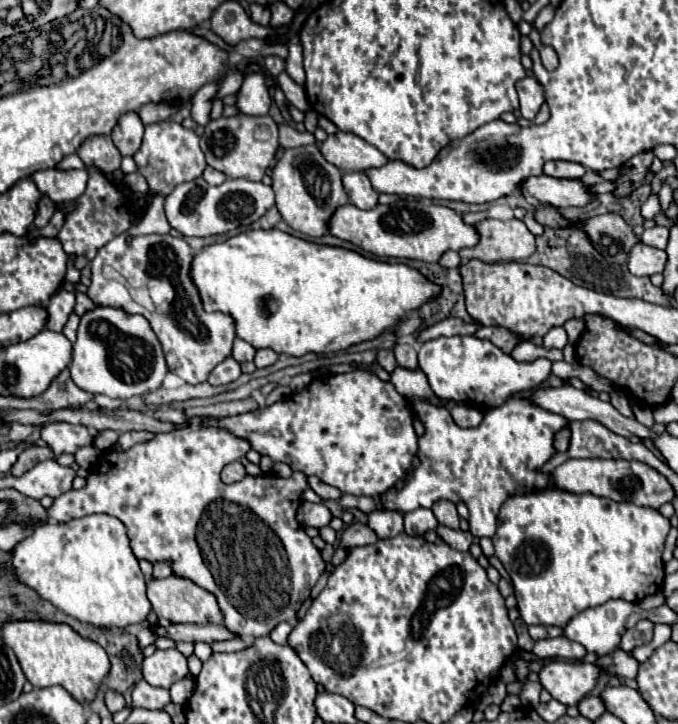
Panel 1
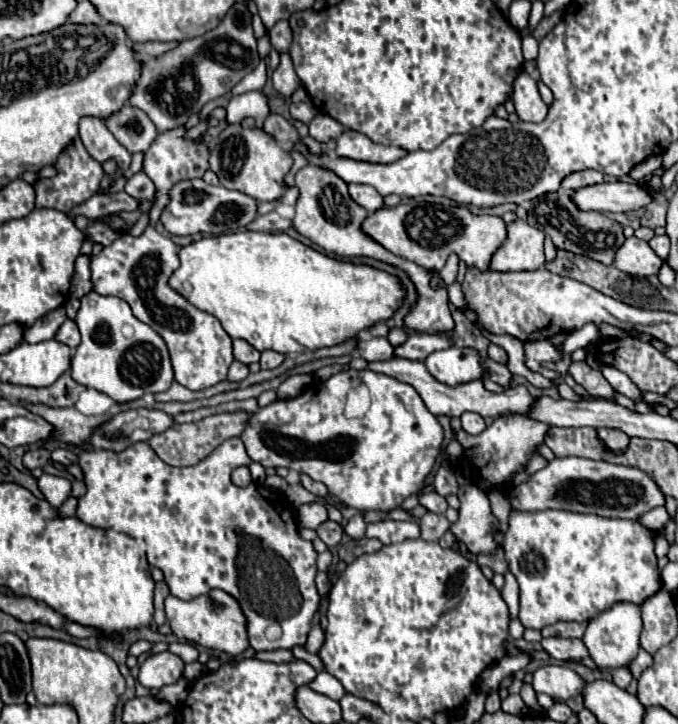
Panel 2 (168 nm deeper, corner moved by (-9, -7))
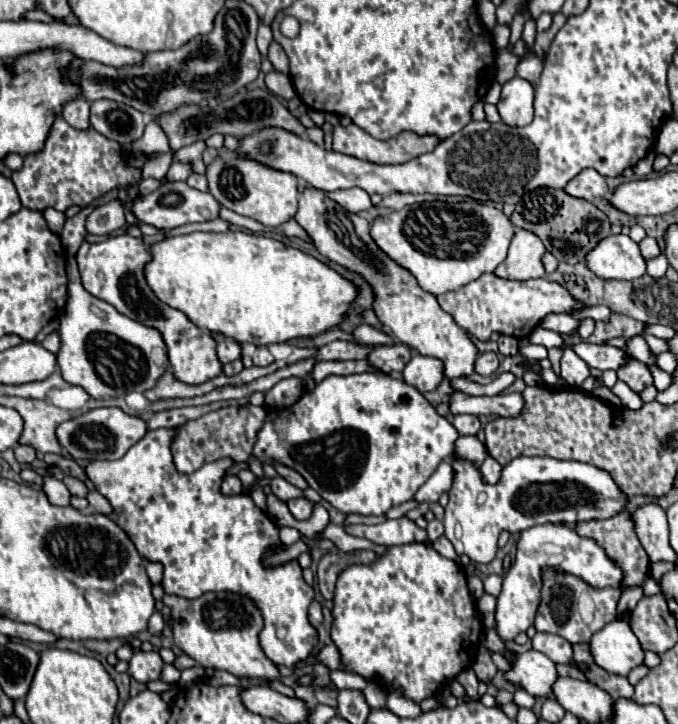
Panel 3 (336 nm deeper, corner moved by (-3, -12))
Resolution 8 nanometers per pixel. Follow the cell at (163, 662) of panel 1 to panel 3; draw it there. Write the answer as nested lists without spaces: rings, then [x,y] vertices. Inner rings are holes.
[[[135,652],[129,660],[129,674],[133,680],[147,684],[153,680],[161,680],[163,660],[157,652]]]

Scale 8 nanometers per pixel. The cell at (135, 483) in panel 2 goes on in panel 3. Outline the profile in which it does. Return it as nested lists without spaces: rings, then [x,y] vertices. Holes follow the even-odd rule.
[[[159,428],[159,430],[149,430],[147,432],[147,436],[143,436],[143,440],[139,440],[135,446],[131,446],[129,448],[129,452],[123,456],[123,458],[119,458],[119,460],[93,460],[93,462],[89,462],[87,466],[85,466],[85,472],[87,472],[87,478],[93,482],[93,486],[95,486],[95,490],[99,492],[99,494],[103,494],[107,500],[109,500],[109,504],[113,506],[113,512],[109,514],[109,518],[119,526],[119,528],[123,528],[125,532],[127,532],[127,536],[131,538],[131,542],[135,544],[135,548],[139,550],[139,554],[145,558],[145,560],[149,560],[149,562],[159,562],[161,566],[163,566],[163,590],[165,590],[165,594],[177,594],[177,596],[183,596],[183,598],[199,598],[199,596],[203,596],[205,592],[233,592],[233,594],[241,594],[241,596],[245,596],[245,598],[249,598],[251,602],[255,602],[255,606],[261,610],[261,616],[263,616],[263,630],[259,632],[259,642],[261,642],[261,648],[263,648],[263,652],[265,652],[265,656],[271,660],[271,662],[275,662],[275,664],[283,664],[283,666],[289,666],[289,668],[293,668],[299,660],[305,660],[311,652],[313,652],[313,646],[317,644],[317,632],[315,632],[315,628],[309,624],[309,620],[307,620],[307,608],[309,608],[309,604],[313,602],[313,588],[303,580],[303,570],[301,570],[301,566],[299,566],[299,562],[297,560],[289,560],[289,562],[285,562],[285,564],[277,564],[277,566],[265,566],[263,564],[263,556],[265,556],[265,552],[269,550],[269,548],[279,548],[279,546],[283,546],[281,544],[281,538],[279,538],[279,528],[277,528],[277,524],[261,510],[261,508],[257,508],[255,506],[255,502],[251,500],[251,496],[243,496],[243,494],[239,494],[239,496],[225,496],[225,494],[221,494],[221,482],[223,482],[223,478],[225,478],[225,474],[227,474],[227,470],[233,466],[233,460],[225,460],[225,458],[221,458],[221,460],[215,460],[215,462],[211,462],[211,464],[203,464],[203,468],[199,468],[197,472],[193,472],[193,474],[179,474],[179,472],[175,472],[175,466],[171,464],[171,450],[169,450],[169,444],[171,444],[171,430],[165,430],[165,428]],[[279,628],[285,628],[287,630],[287,634],[285,634],[285,640],[279,640],[277,638],[277,630]]]

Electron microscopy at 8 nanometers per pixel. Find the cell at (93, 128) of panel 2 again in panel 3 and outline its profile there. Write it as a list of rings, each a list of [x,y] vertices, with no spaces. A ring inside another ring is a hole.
[[[79,98],[79,100],[71,100],[71,104],[65,104],[63,106],[63,112],[61,112],[63,120],[77,128],[77,130],[89,130],[89,102]]]

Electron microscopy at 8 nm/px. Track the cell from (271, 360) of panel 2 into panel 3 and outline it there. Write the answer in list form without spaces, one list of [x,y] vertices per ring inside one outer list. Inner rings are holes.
[[[265,346],[255,348],[251,358],[253,358],[253,364],[255,364],[255,366],[269,366],[269,364],[275,360],[275,358],[271,356],[271,352],[269,352]]]

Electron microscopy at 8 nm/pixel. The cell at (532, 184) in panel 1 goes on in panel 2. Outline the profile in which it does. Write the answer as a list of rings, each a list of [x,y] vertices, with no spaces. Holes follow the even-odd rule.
[[[599,183],[589,185],[573,193],[573,201],[583,211],[613,211],[613,213],[629,213],[641,207],[647,207],[653,201],[651,189],[639,185],[639,183]]]

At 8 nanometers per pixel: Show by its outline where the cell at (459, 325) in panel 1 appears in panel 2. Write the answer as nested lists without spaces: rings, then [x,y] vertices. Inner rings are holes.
[[[413,333],[409,339],[393,349],[395,357],[411,359],[411,361],[425,361],[425,357],[437,349],[447,349],[451,341],[443,335],[429,335],[429,333]]]

